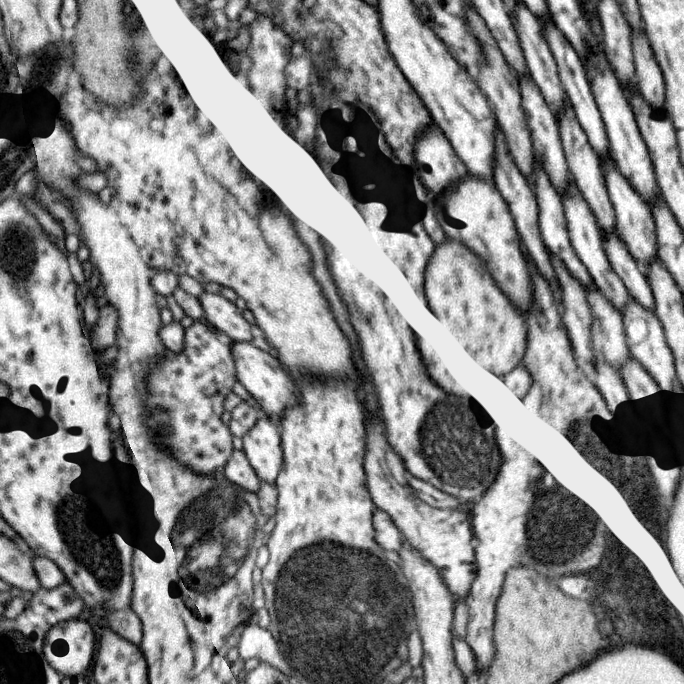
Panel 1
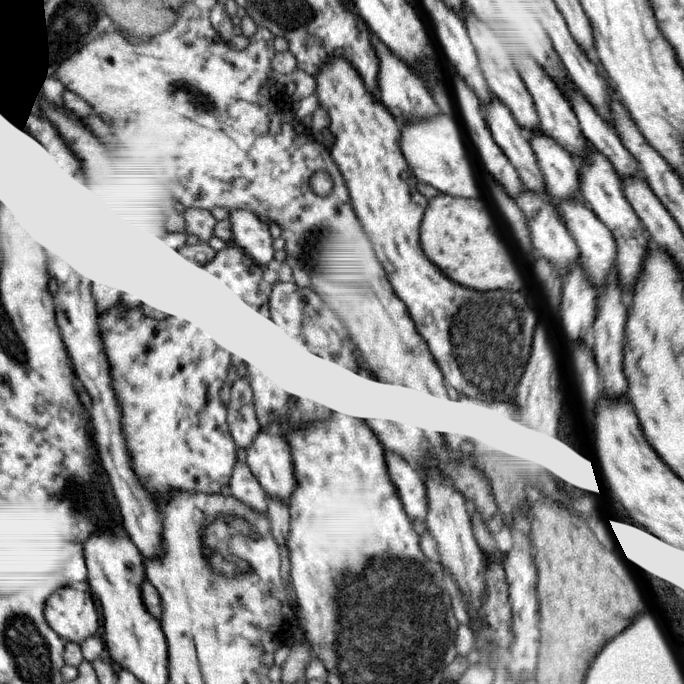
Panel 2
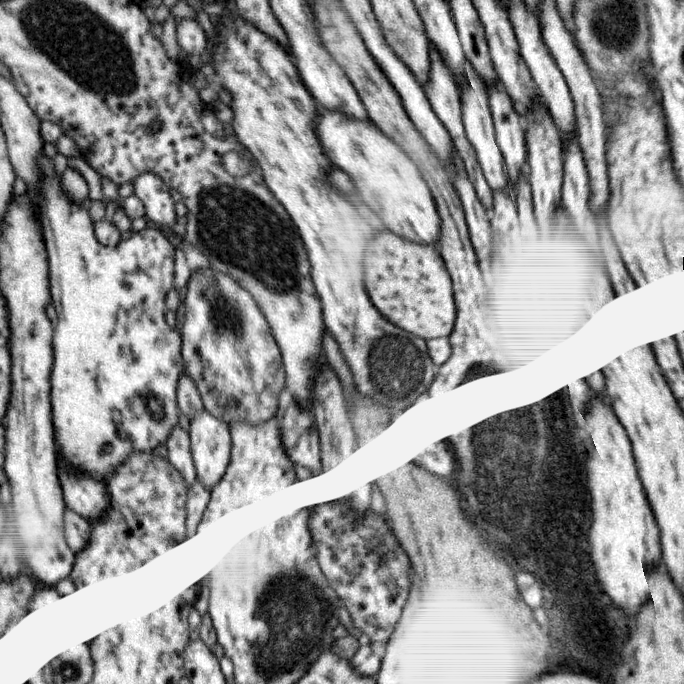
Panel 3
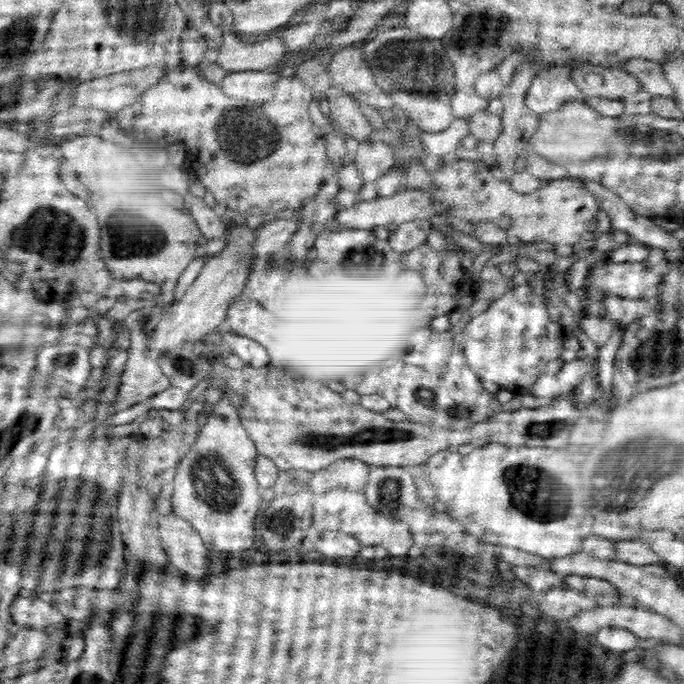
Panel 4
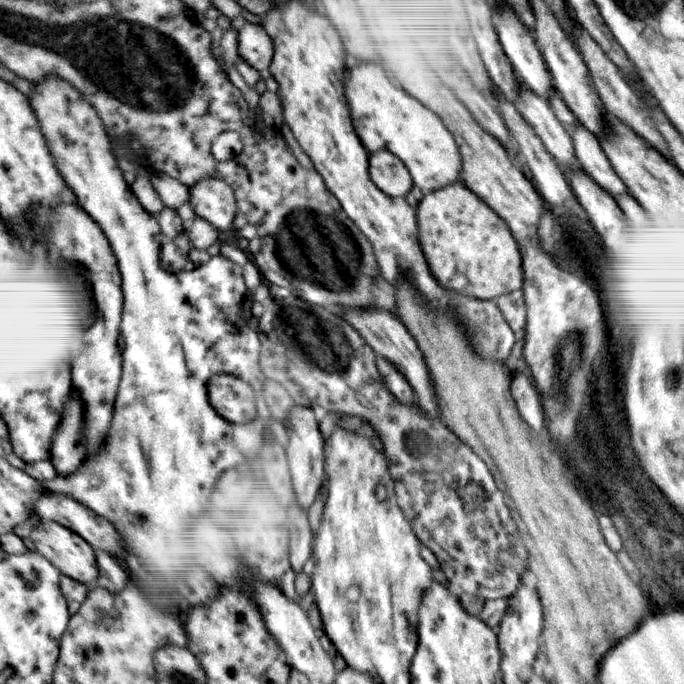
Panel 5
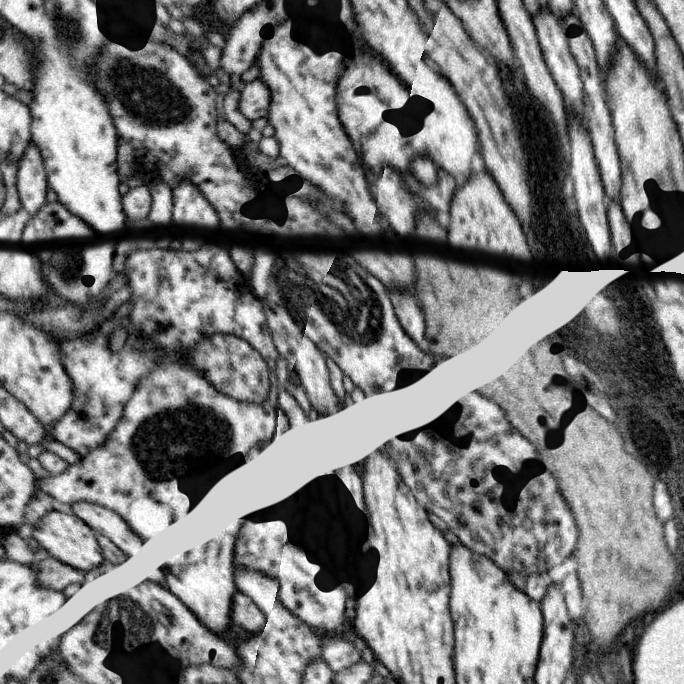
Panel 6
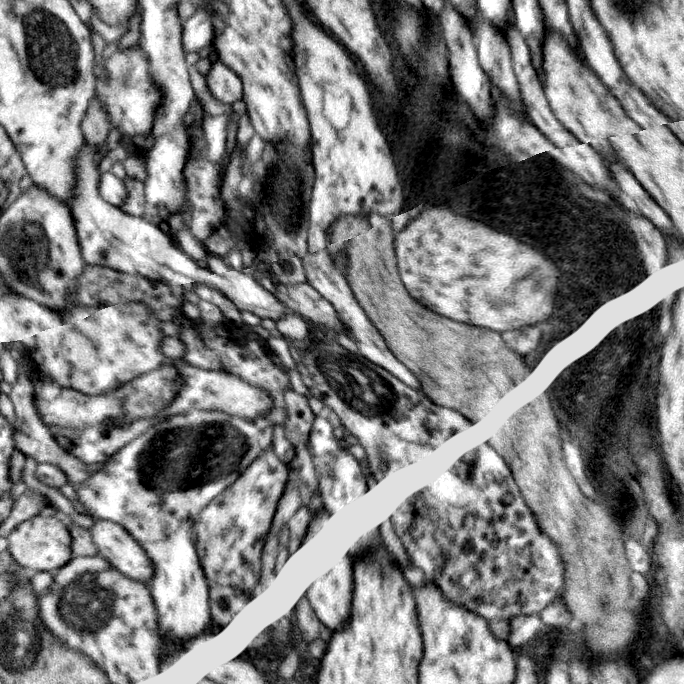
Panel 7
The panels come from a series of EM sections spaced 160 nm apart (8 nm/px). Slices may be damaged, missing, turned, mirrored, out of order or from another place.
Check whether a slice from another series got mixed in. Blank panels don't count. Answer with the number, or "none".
4

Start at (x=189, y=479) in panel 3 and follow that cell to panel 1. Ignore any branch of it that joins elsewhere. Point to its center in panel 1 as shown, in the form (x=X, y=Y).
(x=238, y=471)

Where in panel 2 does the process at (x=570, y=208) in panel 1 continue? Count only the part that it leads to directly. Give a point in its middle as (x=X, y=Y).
(x=512, y=140)

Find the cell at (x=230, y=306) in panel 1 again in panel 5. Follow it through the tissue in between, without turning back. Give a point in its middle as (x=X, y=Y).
(x=214, y=200)

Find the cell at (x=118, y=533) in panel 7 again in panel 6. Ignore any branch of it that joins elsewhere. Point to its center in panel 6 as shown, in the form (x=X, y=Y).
(x=101, y=520)

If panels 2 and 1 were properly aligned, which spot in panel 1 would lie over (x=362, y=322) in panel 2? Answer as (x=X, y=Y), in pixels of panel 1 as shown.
(x=341, y=397)

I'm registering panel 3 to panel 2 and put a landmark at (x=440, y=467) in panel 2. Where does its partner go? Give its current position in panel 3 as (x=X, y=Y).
(x=337, y=451)

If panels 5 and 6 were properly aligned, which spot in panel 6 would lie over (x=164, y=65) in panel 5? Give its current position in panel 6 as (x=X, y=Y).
(x=170, y=106)

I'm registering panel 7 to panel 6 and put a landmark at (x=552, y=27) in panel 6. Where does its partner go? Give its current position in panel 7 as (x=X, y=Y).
(x=503, y=87)

